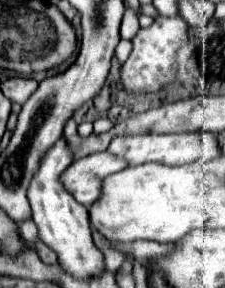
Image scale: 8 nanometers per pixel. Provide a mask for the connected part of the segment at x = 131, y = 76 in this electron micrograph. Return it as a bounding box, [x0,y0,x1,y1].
[121,16,189,94]

